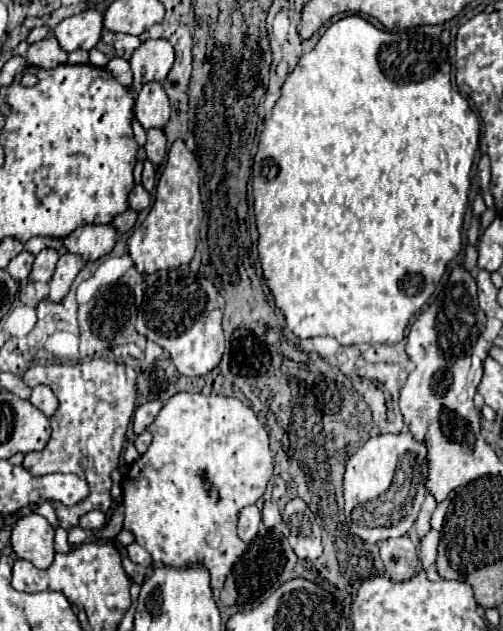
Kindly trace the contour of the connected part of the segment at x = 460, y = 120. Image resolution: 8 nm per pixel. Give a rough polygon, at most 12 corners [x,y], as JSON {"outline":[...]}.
{"outline":[[333,22],[253,160],[297,338],[401,342],[479,120],[441,40]]}

